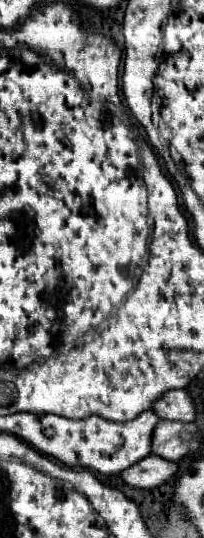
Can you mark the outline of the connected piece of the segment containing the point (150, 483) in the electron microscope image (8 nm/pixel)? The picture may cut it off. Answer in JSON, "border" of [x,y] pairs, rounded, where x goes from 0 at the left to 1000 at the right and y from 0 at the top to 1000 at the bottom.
{"border":[[[725,846],[716,853],[676,857],[667,864],[627,868],[598,879],[598,890],[676,909],[755,909],[833,894],[873,879],[873,861],[853,857],[804,857],[804,849],[775,846]]]}

